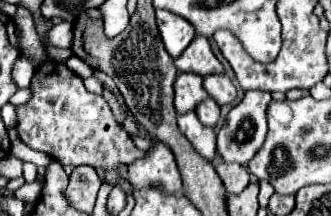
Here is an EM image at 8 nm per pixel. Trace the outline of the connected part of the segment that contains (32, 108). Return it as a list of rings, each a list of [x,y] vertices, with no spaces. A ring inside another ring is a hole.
[[[54,60],[44,62],[34,72],[30,88],[32,98],[18,106],[18,132],[26,146],[56,156],[62,166],[88,164],[92,168],[118,170],[142,158],[142,150],[132,144],[130,134],[114,120],[106,100],[100,94],[88,92],[82,78],[66,66]]]

